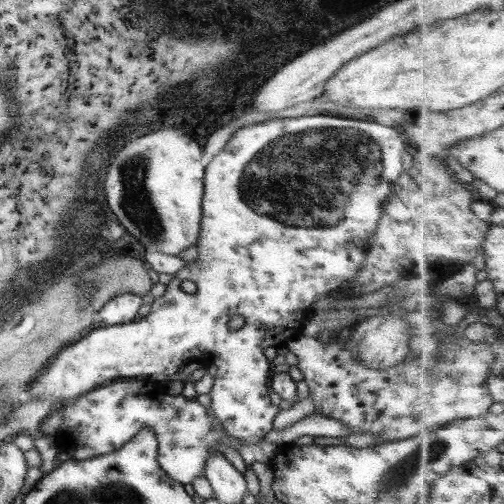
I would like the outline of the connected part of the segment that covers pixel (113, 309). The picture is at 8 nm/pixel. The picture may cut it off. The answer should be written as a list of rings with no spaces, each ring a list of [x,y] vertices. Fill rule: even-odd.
[[[120,294],[108,300],[98,311],[100,321],[107,326],[125,324],[133,321],[137,309],[141,306],[141,297],[134,294]]]

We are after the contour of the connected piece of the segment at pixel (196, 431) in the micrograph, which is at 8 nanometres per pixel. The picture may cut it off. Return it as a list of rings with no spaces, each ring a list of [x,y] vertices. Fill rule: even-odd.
[[[149,377],[109,382],[65,403],[60,409],[61,424],[55,434],[60,450],[70,458],[85,460],[113,452],[141,429],[151,429],[157,441],[159,468],[181,485],[203,477],[206,460],[219,453],[219,446],[236,449],[241,443],[239,439],[227,434],[220,436],[211,429],[211,422],[216,419],[210,407],[182,395],[169,396],[164,383],[151,381]]]

